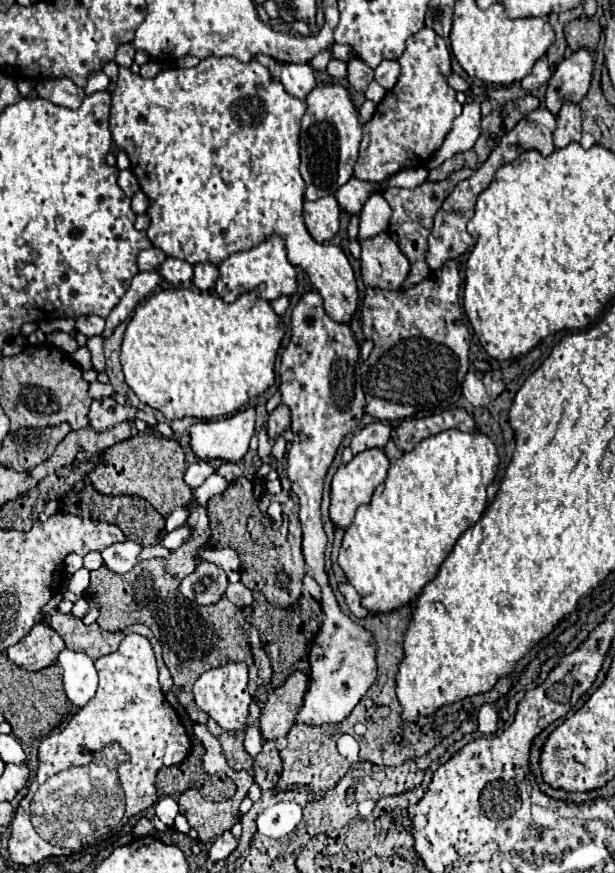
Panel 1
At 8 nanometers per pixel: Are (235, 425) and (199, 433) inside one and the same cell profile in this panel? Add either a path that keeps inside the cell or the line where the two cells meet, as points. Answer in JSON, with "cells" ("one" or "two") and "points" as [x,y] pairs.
{"cells":"one","points":[[217,430]]}

